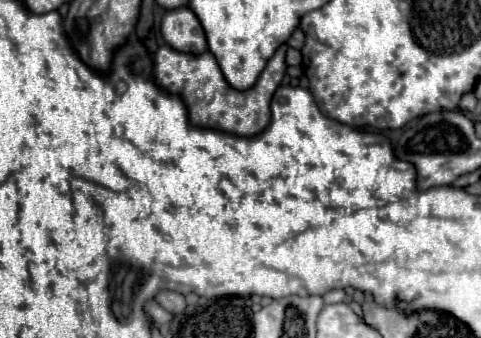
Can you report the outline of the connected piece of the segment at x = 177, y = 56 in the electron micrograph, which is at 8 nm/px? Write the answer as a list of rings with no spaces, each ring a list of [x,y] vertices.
[[[164,45],[158,49],[158,53],[154,57],[152,75],[154,75],[154,83],[158,87],[162,87],[164,91],[168,91],[172,95],[182,97],[182,101],[188,109],[188,119],[190,119],[192,127],[226,131],[226,133],[232,133],[238,137],[254,137],[254,135],[262,133],[270,123],[270,101],[272,101],[274,91],[280,87],[280,81],[286,71],[284,55],[286,55],[286,45],[282,45],[278,49],[278,53],[268,61],[268,65],[260,73],[256,85],[248,91],[236,91],[226,83],[222,71],[210,51],[202,53],[200,57],[192,57],[192,55],[178,53],[172,47]]]

